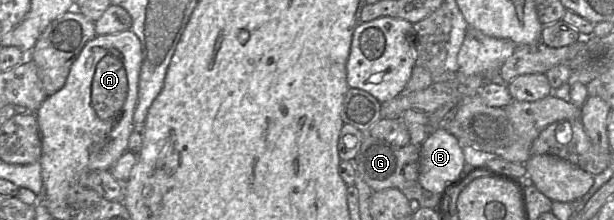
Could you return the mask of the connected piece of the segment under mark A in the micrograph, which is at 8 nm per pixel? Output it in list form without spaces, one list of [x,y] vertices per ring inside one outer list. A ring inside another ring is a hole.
[[[132,30],[96,35],[85,44],[72,63],[64,86],[47,96],[36,111],[41,138],[39,162],[45,198],[55,202],[64,201],[74,187],[87,187],[85,182],[90,172],[110,170],[128,150],[129,137],[135,125],[133,116],[138,101],[141,63],[141,43]]]

